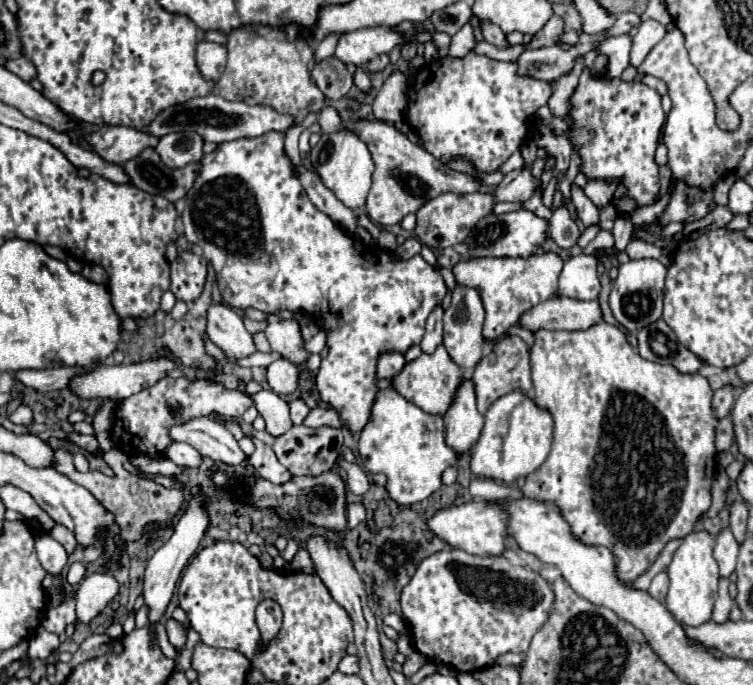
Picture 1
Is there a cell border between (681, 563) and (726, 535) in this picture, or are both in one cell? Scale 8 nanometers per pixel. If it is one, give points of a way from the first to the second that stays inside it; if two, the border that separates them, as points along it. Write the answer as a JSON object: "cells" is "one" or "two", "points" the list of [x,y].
{"cells":"two","points":[[715,536],[716,543],[714,546],[713,555],[716,559],[716,562],[718,563],[719,573],[721,577]]}

